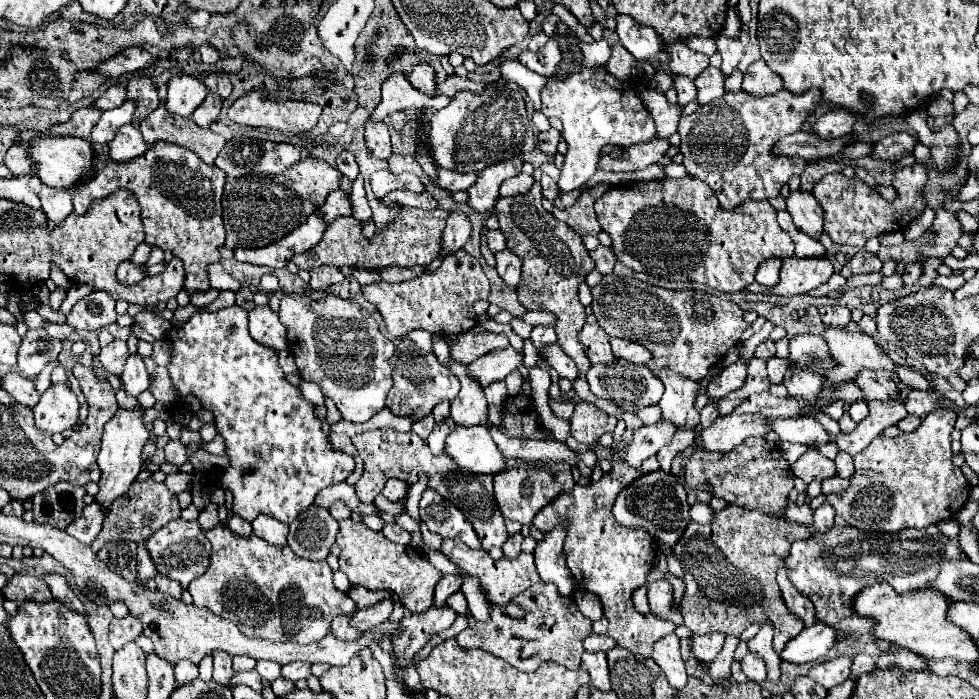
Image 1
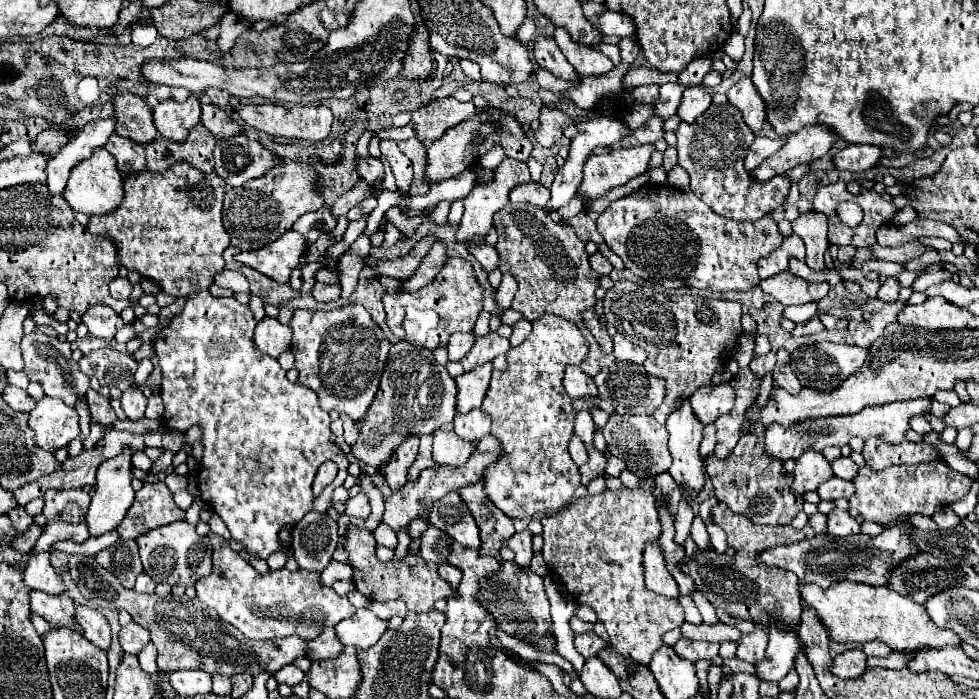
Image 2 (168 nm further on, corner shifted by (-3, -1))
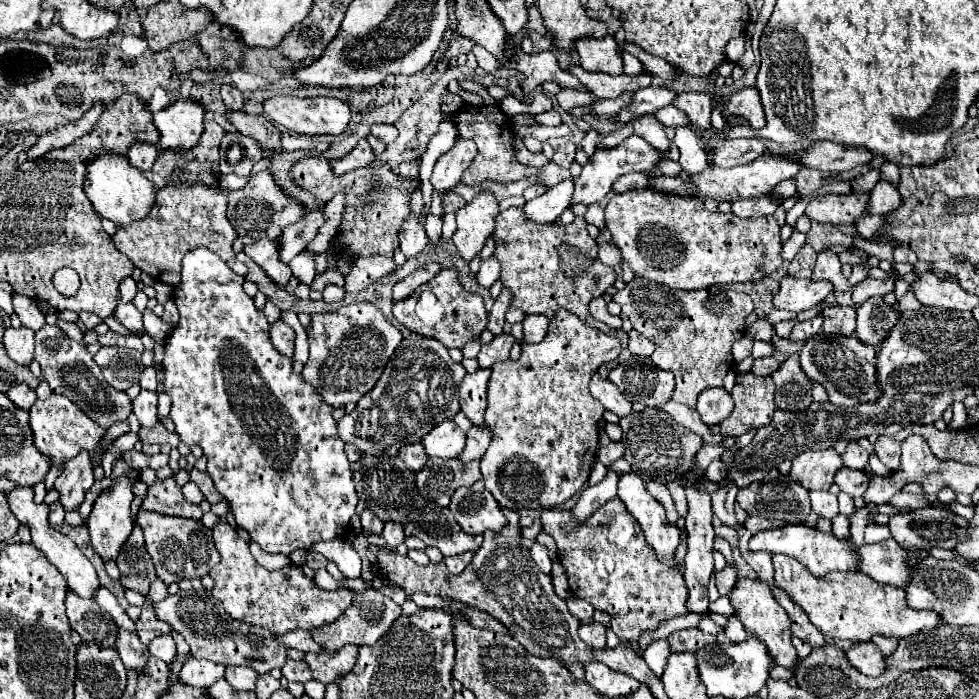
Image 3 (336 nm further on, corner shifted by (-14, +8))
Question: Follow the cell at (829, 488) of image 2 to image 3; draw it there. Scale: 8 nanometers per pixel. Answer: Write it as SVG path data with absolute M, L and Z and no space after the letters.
M841 468L835 474L835 484L839 486L841 492L849 496L863 496L867 486L869 486L869 476L863 470L851 470L851 468Z

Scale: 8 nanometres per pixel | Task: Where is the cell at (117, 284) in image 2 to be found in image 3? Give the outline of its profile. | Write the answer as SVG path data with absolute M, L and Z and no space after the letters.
M127 276L121 284L119 284L119 304L127 304L127 302L131 302L133 298L135 298L135 294L137 294L137 282L131 278L131 276Z

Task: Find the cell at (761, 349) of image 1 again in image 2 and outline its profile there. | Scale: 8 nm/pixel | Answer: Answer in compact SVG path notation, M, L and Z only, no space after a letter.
M770 351L770 353L766 353L766 355L758 355L758 357L754 357L754 359L750 361L750 369L752 369L756 375L766 375L766 373L770 373L770 371L774 369L774 365L776 365L776 353L774 353L774 351Z

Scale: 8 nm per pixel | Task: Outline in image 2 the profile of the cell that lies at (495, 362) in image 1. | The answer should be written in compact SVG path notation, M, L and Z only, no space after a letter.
M480 365L472 371L462 373L460 377L456 377L456 385L458 385L458 403L456 409L458 413L468 413L470 409L476 409L482 405L484 401L484 393L488 391L488 381L492 377L494 365Z

